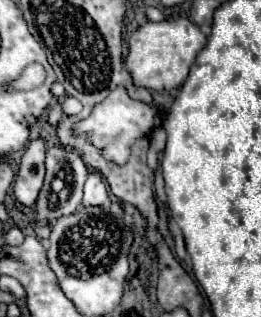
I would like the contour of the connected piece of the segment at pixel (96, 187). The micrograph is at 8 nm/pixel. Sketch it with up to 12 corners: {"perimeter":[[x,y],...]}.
{"perimeter":[[90,172],[84,184],[82,204],[104,206],[106,182]]}

